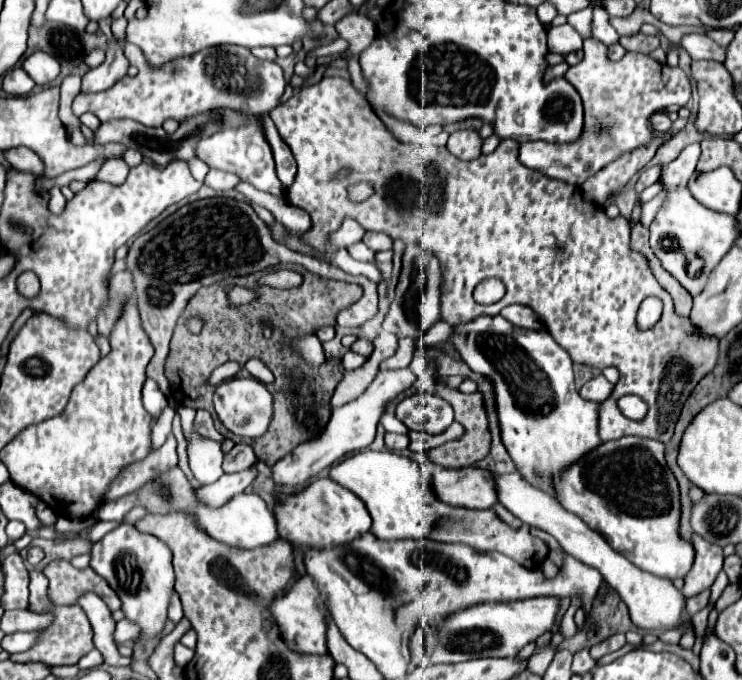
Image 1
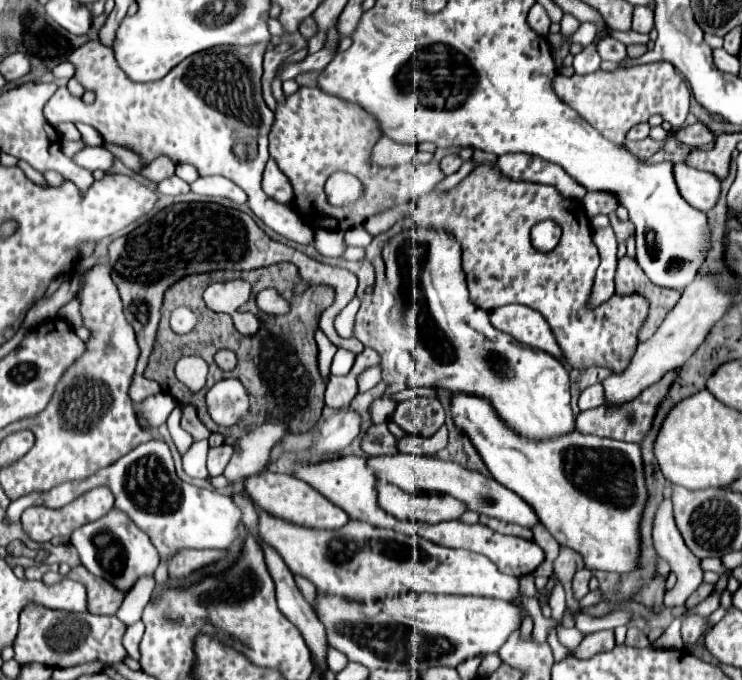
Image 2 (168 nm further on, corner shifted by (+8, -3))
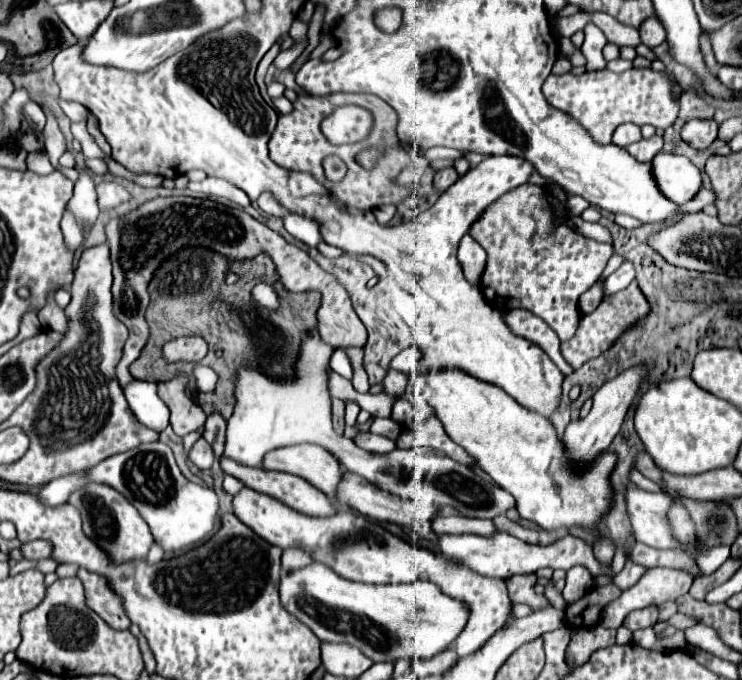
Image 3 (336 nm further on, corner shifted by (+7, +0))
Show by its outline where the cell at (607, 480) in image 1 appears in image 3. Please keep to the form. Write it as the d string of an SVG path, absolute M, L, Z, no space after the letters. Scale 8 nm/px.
M443 367L443 369L411 375L411 383L415 393L425 397L429 407L435 411L447 435L465 451L469 451L475 457L477 465L485 473L489 473L491 479L501 489L505 489L515 497L515 503L517 503L515 509L523 521L531 521L547 531L563 525L569 529L577 525L591 529L609 511L609 501L611 501L609 475L617 463L617 455L603 453L581 477L573 477L569 475L569 471L565 471L561 463L561 441L557 439L553 425L543 415L533 413L523 405L519 405L513 397L509 397L497 385L465 375L461 369L455 369L455 367Z

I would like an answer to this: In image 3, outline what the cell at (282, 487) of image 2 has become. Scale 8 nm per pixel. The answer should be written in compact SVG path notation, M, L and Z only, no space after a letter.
M221 457L219 459L221 463L221 469L233 477L237 477L239 481L243 481L245 487L251 487L255 491L261 491L269 497L275 497L279 499L281 503L289 505L291 509L299 511L299 513L305 513L305 515L311 515L311 517L329 517L335 513L335 507L333 503L327 499L325 493L321 493L317 487L313 487L309 481L305 481L303 477L297 477L297 475L291 475L291 473L279 473L279 471L265 471L265 469L253 469L253 467L247 467L247 465L239 465L237 461L233 459L227 459L227 457Z

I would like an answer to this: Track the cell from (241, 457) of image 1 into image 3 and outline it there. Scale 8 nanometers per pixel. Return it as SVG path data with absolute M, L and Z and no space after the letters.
M203 437L191 447L191 451L189 451L189 461L191 461L195 467L199 467L199 469L209 469L211 463L215 461L213 449L211 449L211 445L209 445Z

